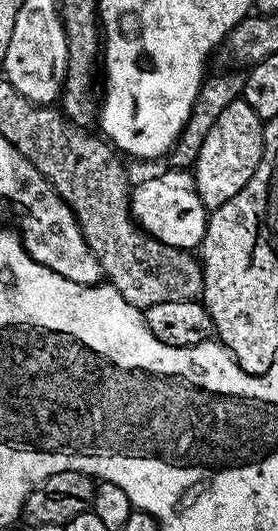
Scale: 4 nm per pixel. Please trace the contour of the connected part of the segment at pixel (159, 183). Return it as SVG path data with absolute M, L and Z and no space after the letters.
M164 168L164 173L147 177L131 190L131 215L136 225L162 245L195 251L202 246L207 233L209 210L195 186L194 176L182 169Z

